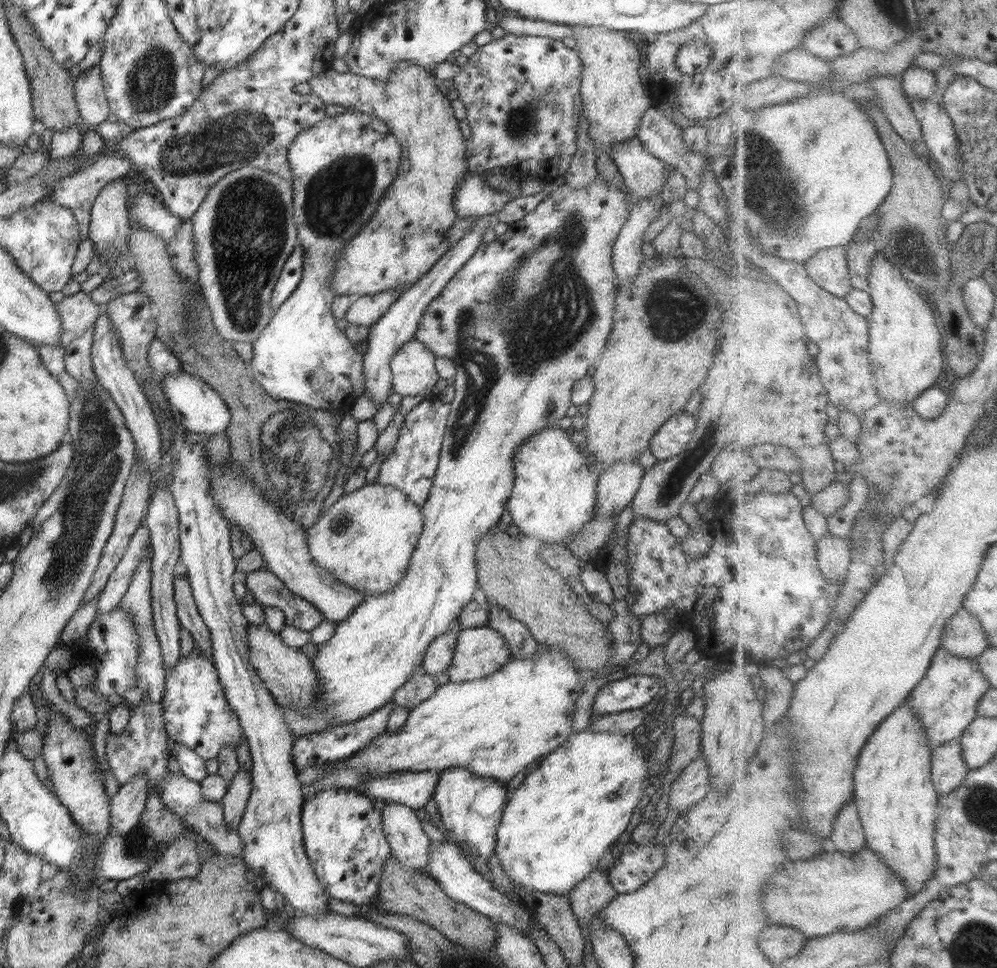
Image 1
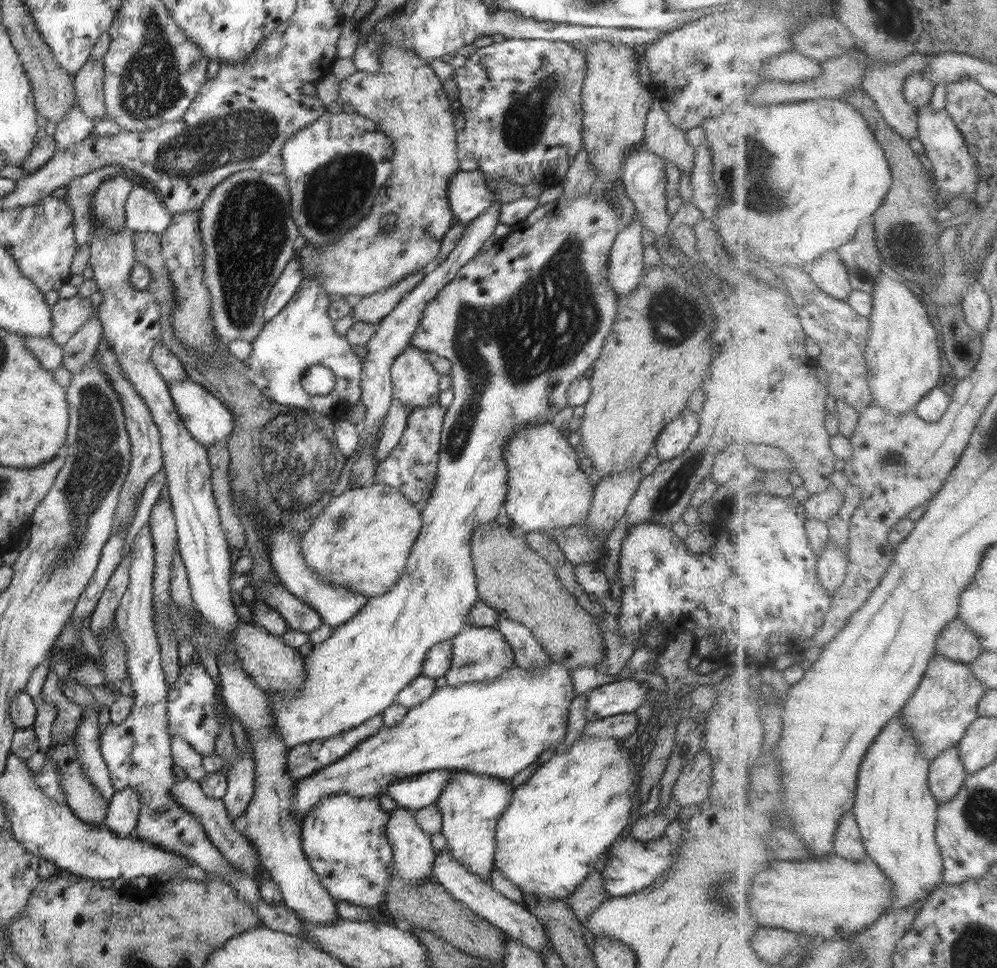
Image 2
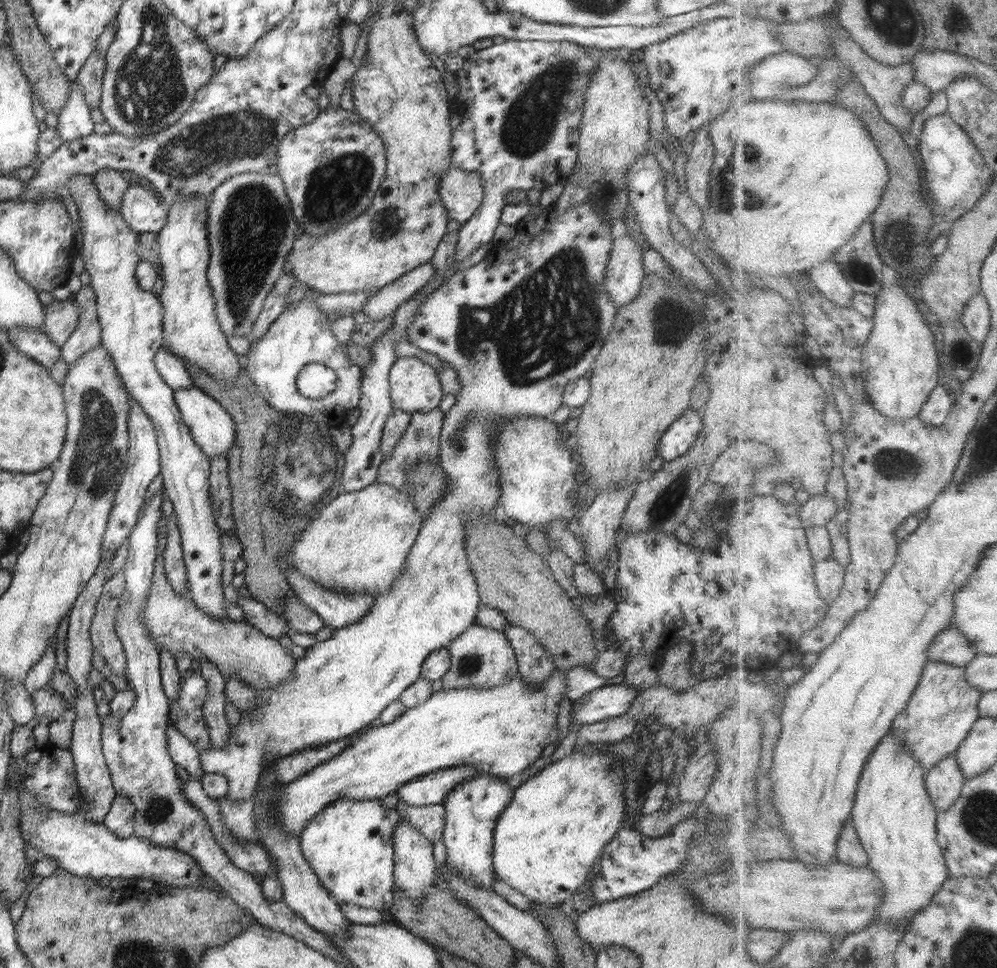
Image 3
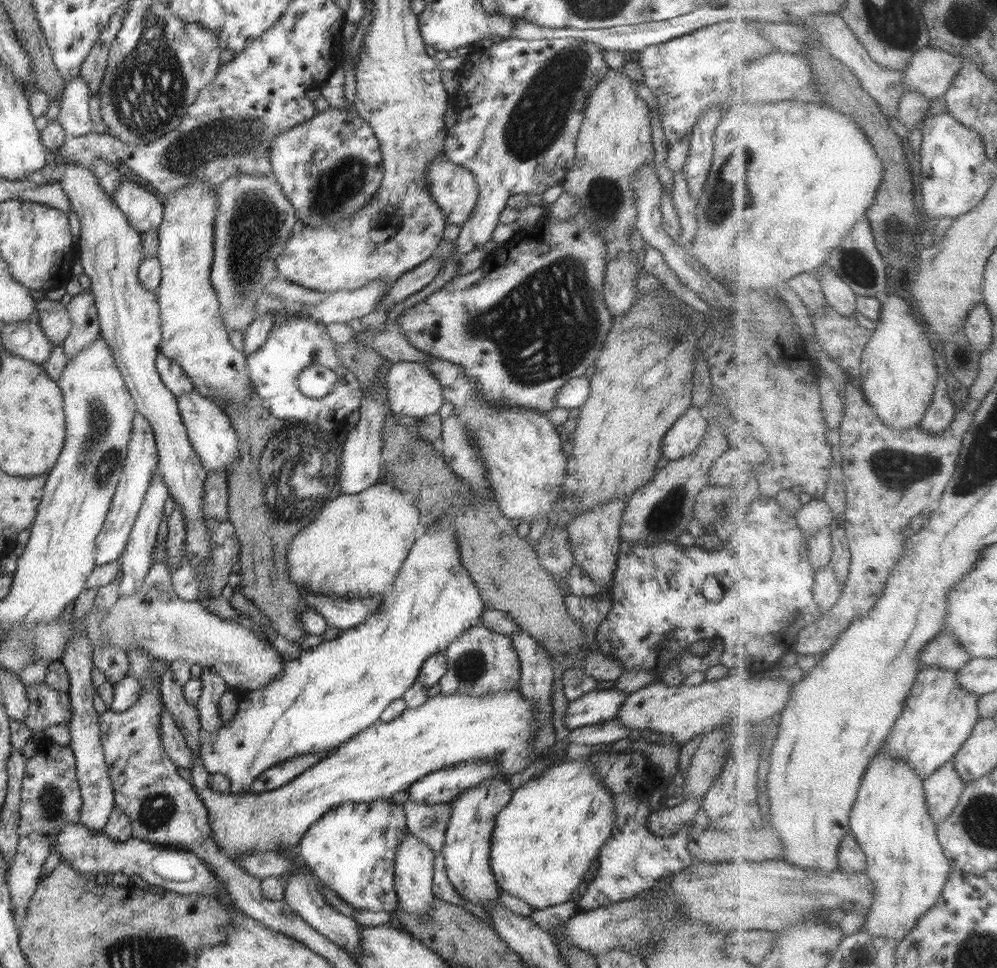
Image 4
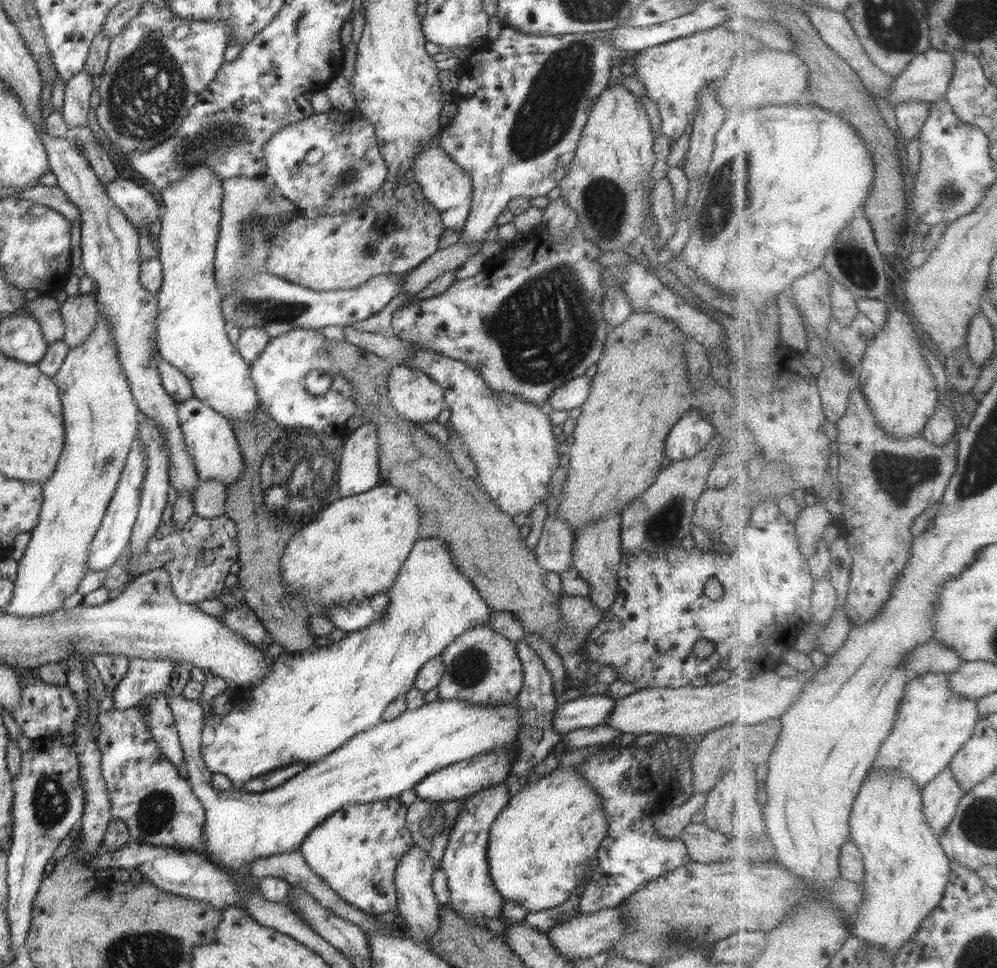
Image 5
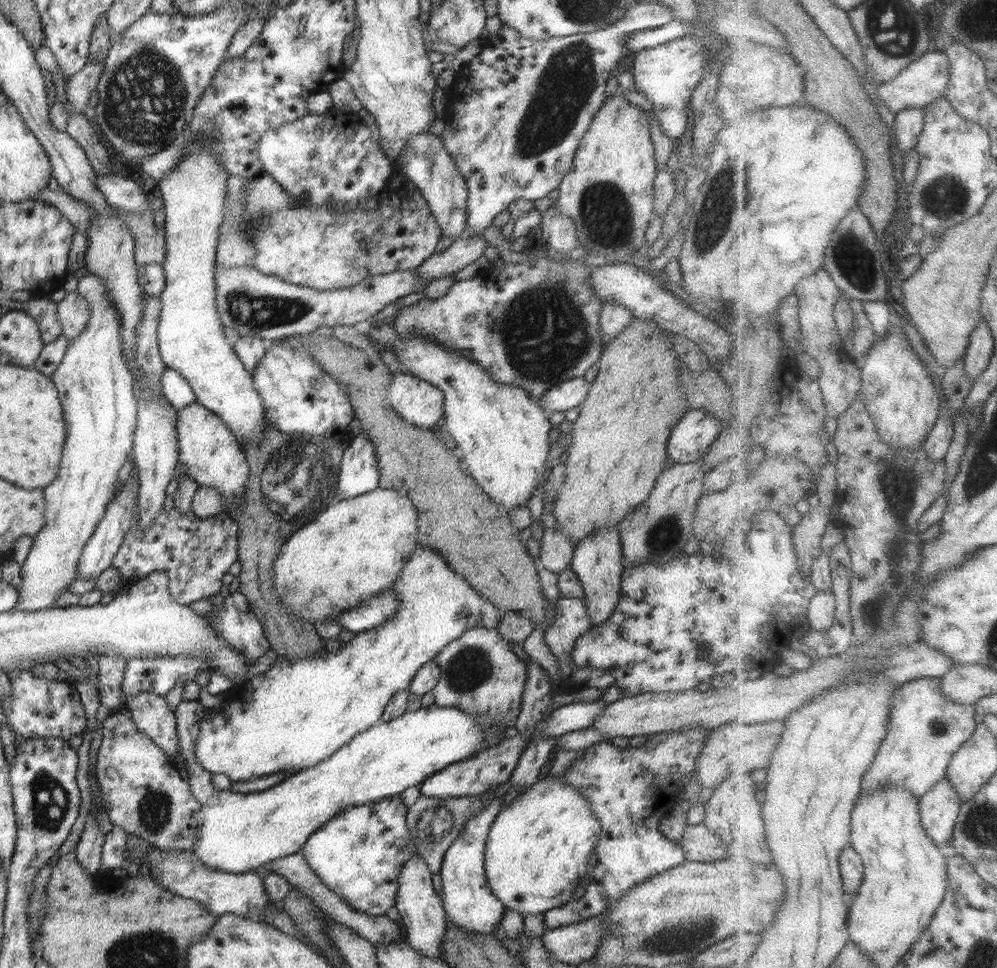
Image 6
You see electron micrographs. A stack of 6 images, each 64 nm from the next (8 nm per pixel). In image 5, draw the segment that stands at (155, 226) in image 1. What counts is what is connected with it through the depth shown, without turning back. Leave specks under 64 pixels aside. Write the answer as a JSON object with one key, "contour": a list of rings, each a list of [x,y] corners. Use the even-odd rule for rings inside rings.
{"contour":[[[118,176],[106,183],[105,190],[136,229],[143,226],[151,227],[161,218],[159,200],[142,185],[125,179],[124,176]]]}

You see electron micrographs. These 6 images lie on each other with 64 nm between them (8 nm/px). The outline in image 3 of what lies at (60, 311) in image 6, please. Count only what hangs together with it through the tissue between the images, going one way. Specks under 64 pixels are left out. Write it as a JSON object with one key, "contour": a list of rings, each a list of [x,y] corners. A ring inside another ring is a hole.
{"contour":[[[89,284],[82,285],[74,296],[75,306],[80,311],[78,325],[68,340],[60,347],[61,358],[71,366],[92,347],[101,344],[101,326],[98,320],[95,293]]]}

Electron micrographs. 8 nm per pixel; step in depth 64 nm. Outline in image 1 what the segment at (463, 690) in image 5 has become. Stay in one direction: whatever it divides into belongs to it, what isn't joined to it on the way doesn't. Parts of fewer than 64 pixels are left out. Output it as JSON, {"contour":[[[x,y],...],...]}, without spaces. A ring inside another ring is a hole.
{"contour":[[[487,625],[474,628],[460,628],[458,640],[454,649],[452,664],[445,674],[448,674],[450,682],[468,682],[478,678],[486,678],[494,672],[498,672],[511,658],[511,652],[504,637],[496,629]]]}

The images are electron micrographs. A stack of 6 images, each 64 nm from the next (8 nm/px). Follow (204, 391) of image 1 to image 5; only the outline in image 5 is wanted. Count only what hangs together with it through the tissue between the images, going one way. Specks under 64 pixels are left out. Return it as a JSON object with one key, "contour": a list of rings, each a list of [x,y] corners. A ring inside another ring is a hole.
{"contour":[[[195,395],[190,400],[178,404],[178,420],[182,428],[184,446],[194,460],[194,468],[198,472],[200,481],[217,479],[224,482],[226,487],[236,482],[244,470],[244,457],[239,449],[238,440],[232,424],[220,412],[198,400]]]}

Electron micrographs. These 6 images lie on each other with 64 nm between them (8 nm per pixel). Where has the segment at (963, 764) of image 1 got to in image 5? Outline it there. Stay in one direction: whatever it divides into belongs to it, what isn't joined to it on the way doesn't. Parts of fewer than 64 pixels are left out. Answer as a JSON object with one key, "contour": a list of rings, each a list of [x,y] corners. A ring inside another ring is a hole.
{"contour":[[[950,766],[936,781],[926,786],[923,792],[928,820],[942,838],[954,822],[967,790],[960,785]]]}

